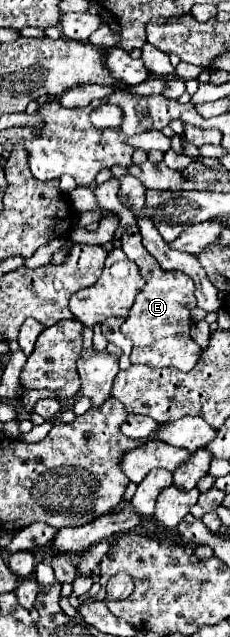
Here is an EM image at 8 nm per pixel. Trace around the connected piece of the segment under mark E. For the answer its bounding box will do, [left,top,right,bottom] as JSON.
[121,227,201,371]

